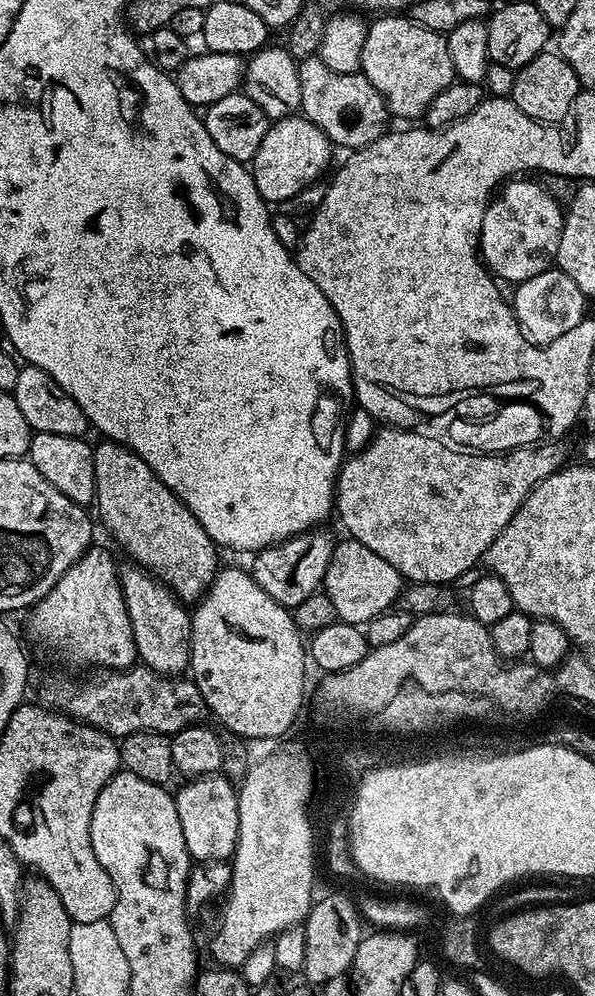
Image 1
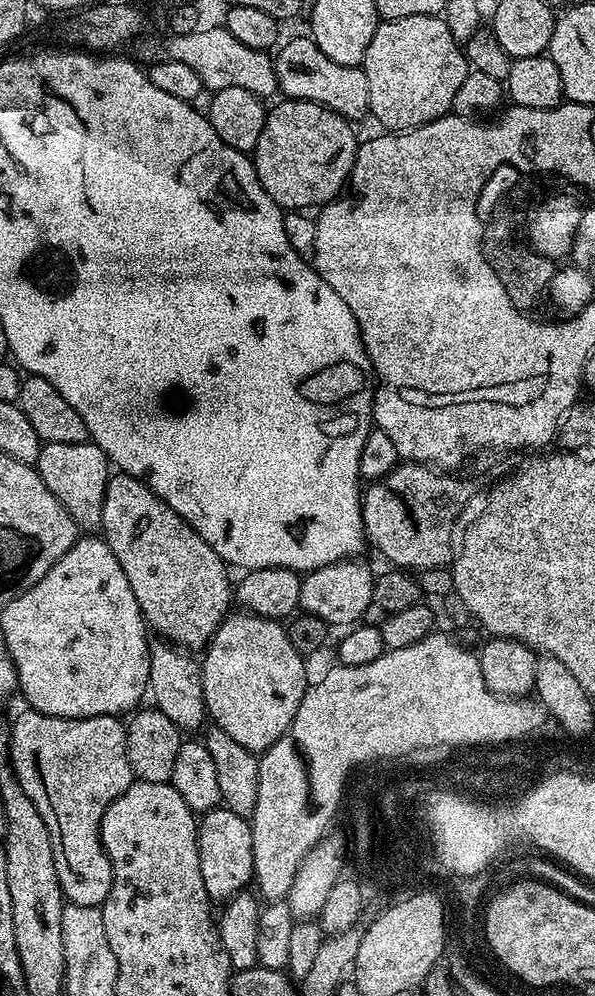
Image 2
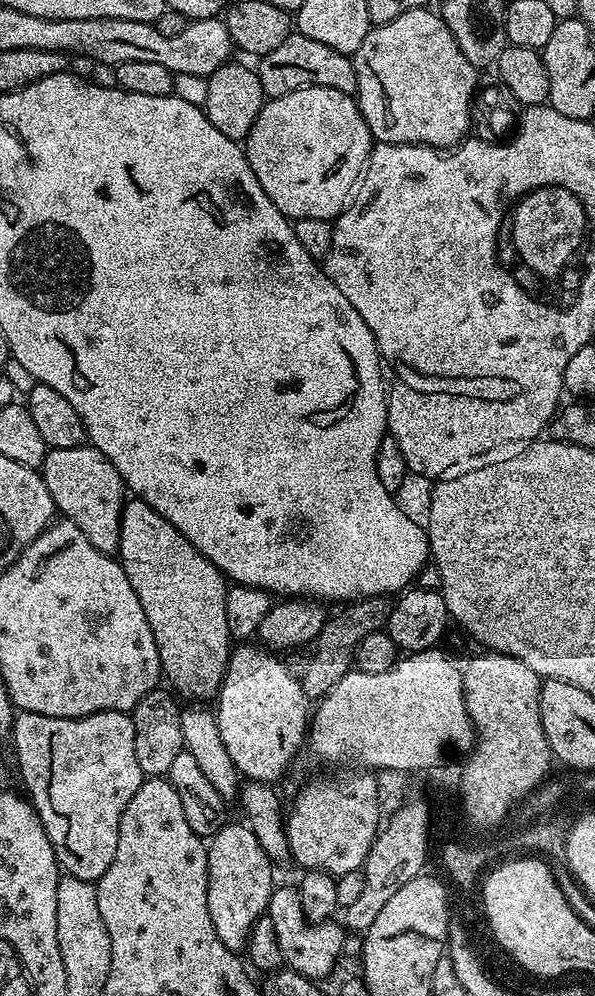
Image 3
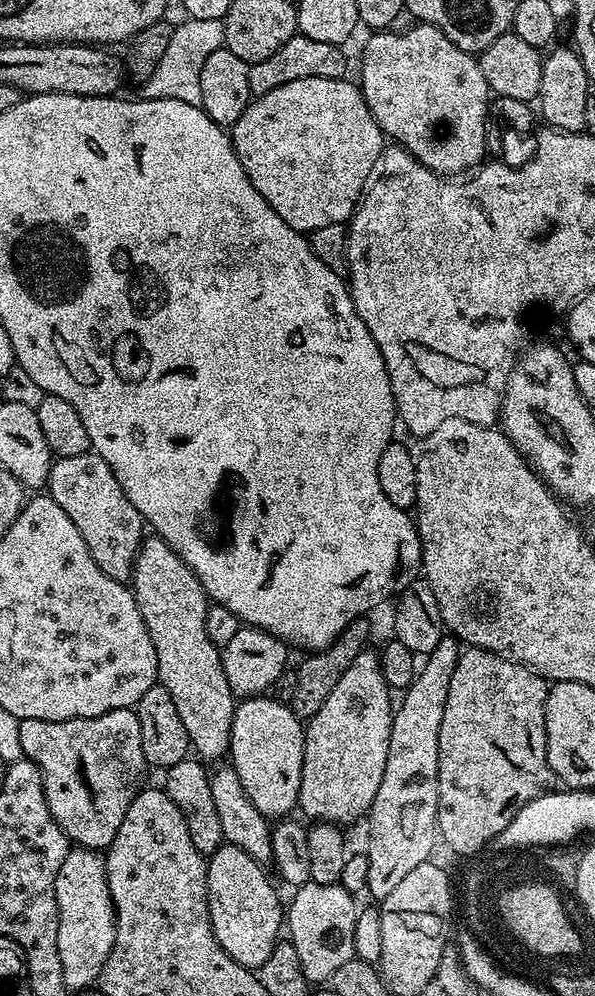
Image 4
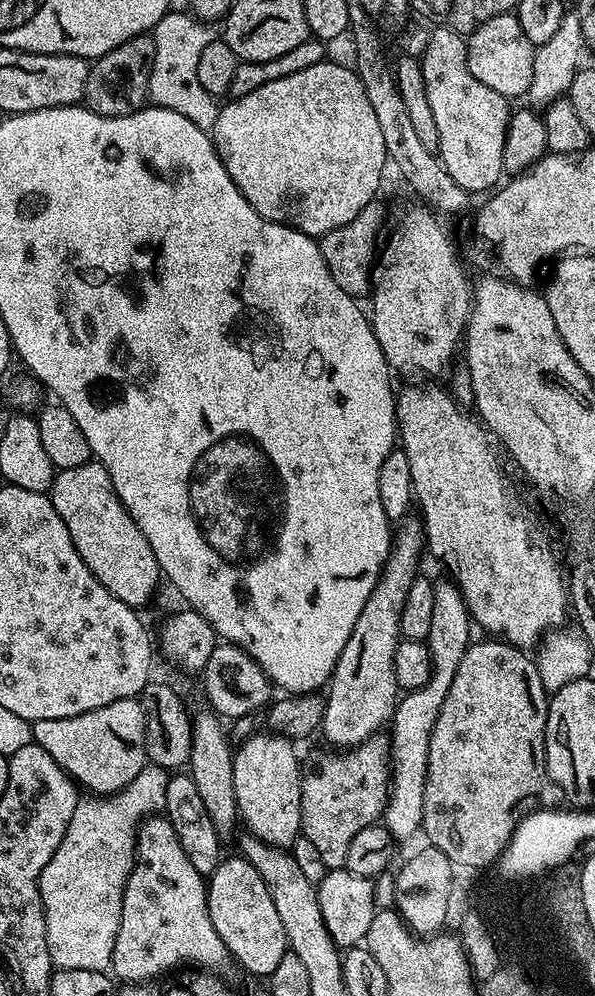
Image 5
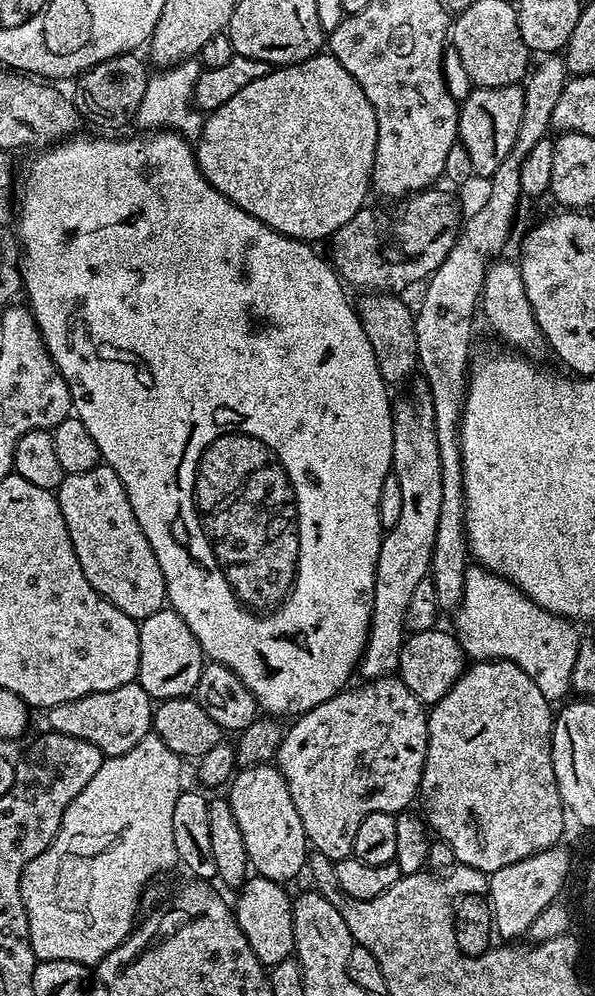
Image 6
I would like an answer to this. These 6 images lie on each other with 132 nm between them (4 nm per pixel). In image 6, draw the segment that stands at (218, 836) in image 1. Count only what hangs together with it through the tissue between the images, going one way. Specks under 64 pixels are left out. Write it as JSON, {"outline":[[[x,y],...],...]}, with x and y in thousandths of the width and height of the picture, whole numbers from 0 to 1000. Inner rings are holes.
{"outline":[[[418,879],[407,891],[395,897],[393,915],[397,925],[413,938],[413,946],[420,946],[420,954],[445,970],[455,970],[486,963],[492,959],[497,947],[494,946],[494,922],[491,921],[492,901],[469,884],[450,884],[444,880]]]}

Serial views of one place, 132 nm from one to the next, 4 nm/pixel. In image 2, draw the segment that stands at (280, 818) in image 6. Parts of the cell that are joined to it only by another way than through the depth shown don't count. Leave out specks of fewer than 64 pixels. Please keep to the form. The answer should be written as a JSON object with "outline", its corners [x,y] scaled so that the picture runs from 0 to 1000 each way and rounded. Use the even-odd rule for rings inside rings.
{"outline":[[[408,612],[398,615],[398,618],[385,616],[376,619],[341,656],[336,680],[343,710],[361,730],[380,733],[380,737],[387,737],[393,745],[413,749],[413,753],[440,757],[484,735],[511,696],[521,690],[521,682],[511,676],[513,660],[487,647],[482,630],[472,623],[449,622]]]}

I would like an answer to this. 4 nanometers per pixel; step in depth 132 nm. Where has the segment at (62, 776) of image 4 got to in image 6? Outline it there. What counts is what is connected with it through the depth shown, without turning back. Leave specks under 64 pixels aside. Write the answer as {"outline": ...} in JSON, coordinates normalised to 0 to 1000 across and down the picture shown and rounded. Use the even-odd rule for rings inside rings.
{"outline":[[[234,685],[198,689],[198,693],[178,693],[165,697],[151,697],[145,701],[131,701],[124,705],[104,705],[97,709],[79,712],[77,715],[77,719],[81,719],[79,730],[86,734],[103,735],[124,741],[138,741],[145,745],[165,749],[165,753],[173,755],[176,760],[212,757],[212,753],[232,749],[232,745],[239,745],[239,741],[245,741],[245,737],[257,734],[257,718],[259,704],[254,699],[245,697],[245,693],[239,693]]]}

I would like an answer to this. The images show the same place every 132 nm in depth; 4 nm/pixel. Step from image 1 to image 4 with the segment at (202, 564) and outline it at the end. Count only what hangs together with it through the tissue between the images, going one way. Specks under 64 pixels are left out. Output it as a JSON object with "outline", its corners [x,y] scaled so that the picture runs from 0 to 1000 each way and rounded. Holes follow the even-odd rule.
{"outline":[[[249,536],[235,544],[218,589],[232,604],[232,616],[239,616],[245,633],[252,633],[259,657],[266,657],[262,682],[292,701],[321,754],[343,765],[375,759],[378,762],[385,758],[383,746],[390,744],[400,700],[387,693],[387,685],[380,685],[370,652],[346,637],[353,603],[339,584],[271,538]]]}

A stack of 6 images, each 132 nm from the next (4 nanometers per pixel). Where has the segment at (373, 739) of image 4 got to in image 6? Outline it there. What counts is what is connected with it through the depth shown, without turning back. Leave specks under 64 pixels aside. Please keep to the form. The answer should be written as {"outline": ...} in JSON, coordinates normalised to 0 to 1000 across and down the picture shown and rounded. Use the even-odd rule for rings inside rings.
{"outline":[[[711,380],[694,381],[691,386],[686,398],[667,401],[662,406],[657,477],[669,480],[676,512],[669,516],[669,524],[644,535],[635,552],[618,644],[602,668],[603,678],[612,678],[613,684],[661,678],[672,670],[672,658],[682,642],[682,608],[703,584],[721,581],[729,536],[736,536],[736,516],[743,512],[743,464],[736,460],[729,404]]]}

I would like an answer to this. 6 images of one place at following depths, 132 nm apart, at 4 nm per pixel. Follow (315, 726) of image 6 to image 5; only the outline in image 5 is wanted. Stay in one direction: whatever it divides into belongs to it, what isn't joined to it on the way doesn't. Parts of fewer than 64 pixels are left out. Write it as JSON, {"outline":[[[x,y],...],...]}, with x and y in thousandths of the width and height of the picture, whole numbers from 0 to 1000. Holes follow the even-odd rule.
{"outline":[[[645,737],[624,739],[597,751],[551,753],[526,765],[519,775],[516,772],[504,785],[504,834],[534,853],[546,872],[578,870],[582,853],[595,837],[644,820],[657,781],[655,743]]]}

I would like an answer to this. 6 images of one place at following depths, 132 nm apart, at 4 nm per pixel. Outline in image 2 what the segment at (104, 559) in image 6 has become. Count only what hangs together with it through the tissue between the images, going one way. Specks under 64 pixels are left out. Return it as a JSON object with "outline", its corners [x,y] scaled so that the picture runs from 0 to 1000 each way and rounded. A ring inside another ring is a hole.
{"outline":[[[84,444],[69,449],[57,467],[61,475],[77,484],[77,492],[111,508],[129,531],[161,532],[171,524],[171,504],[185,477],[182,457],[163,446],[143,444]]]}

